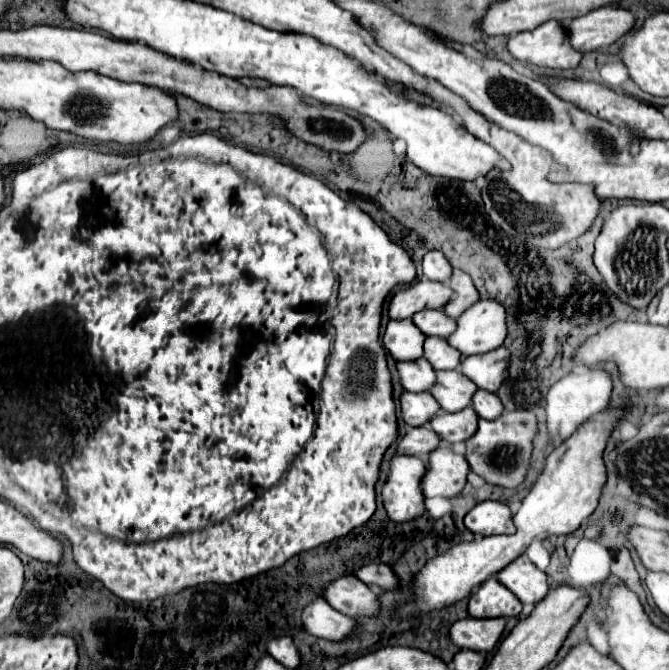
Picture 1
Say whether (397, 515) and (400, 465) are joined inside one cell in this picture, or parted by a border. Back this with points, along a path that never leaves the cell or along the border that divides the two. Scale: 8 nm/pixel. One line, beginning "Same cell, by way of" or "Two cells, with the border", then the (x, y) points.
Same cell, by way of (398, 514), (399, 496), (405, 486)

